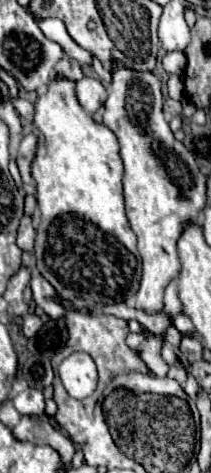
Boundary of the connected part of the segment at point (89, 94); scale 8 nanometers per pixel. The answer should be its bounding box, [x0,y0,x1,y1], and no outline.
[75,77,107,113]

